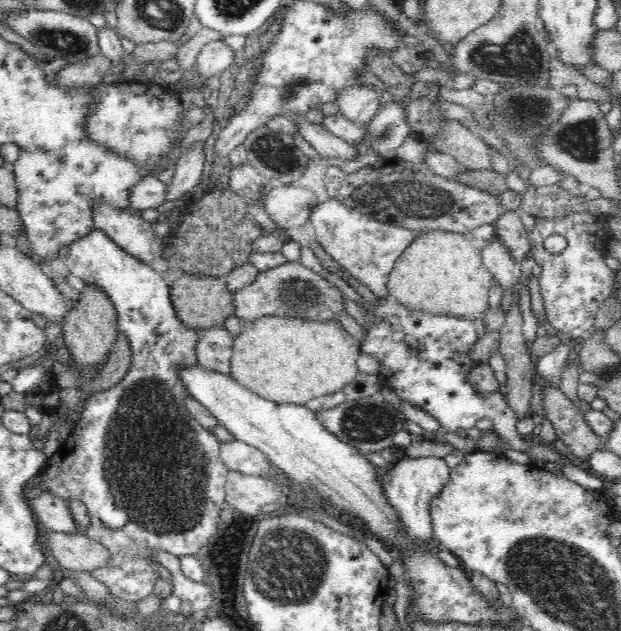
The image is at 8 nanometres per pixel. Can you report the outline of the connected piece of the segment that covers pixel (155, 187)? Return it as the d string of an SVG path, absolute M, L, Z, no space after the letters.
M147 174L140 178L130 190L128 190L128 201L130 207L136 211L147 208L156 208L162 202L166 202L166 186L157 176Z

